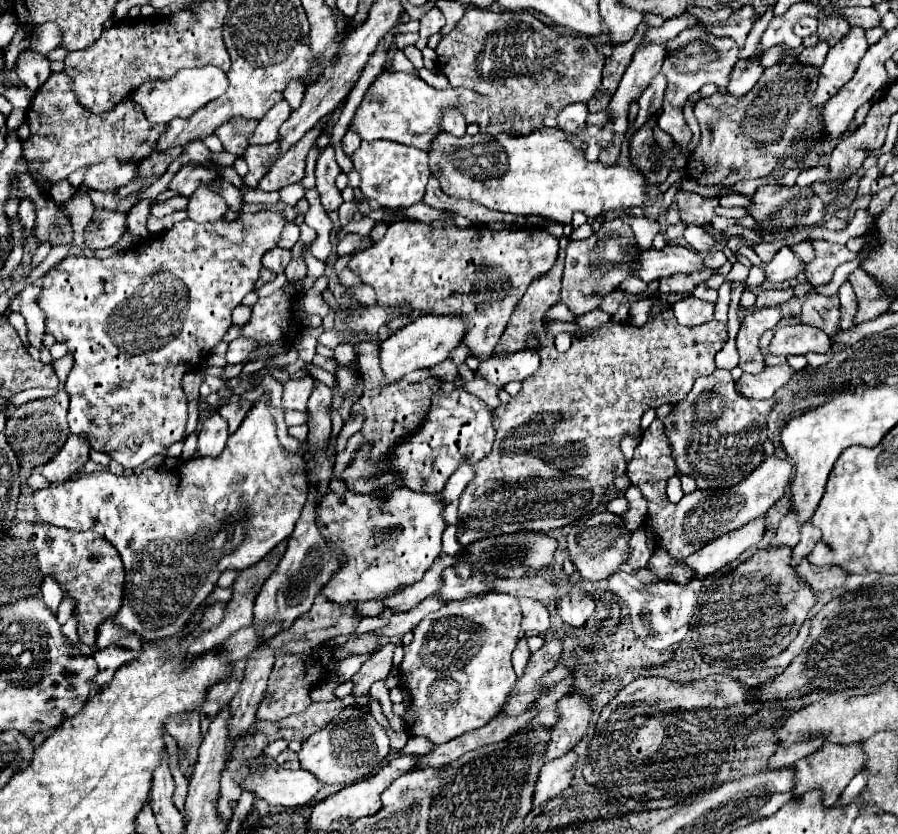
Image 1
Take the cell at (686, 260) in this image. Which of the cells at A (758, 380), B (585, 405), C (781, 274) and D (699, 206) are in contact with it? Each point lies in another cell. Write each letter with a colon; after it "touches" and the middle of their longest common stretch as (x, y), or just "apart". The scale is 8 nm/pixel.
A: apart
B: apart
C: apart
D: apart

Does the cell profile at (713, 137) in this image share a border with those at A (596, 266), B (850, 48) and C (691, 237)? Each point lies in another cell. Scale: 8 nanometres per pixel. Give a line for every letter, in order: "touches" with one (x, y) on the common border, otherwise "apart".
A: apart
B: touches (815, 90)
C: apart

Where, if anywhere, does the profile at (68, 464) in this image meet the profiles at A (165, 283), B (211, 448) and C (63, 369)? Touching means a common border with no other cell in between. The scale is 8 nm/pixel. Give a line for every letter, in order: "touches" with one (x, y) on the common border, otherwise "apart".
A: touches (82, 438)
B: apart
C: apart

